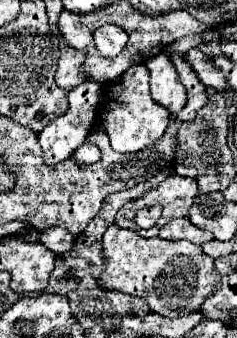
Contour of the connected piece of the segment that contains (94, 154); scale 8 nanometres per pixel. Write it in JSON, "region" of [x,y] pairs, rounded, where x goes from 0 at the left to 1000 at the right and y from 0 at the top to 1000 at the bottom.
{"region":[[[359,420],[342,438],[316,444],[308,467],[325,479],[342,479],[342,485],[392,485],[392,479],[418,473],[418,438],[401,426],[384,426],[384,420]]]}

